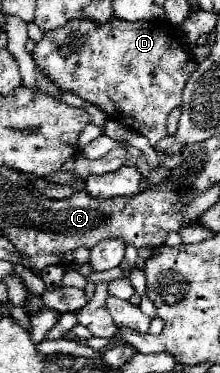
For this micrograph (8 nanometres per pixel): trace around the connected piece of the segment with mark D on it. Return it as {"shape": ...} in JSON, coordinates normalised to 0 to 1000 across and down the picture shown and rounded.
{"shape":[[[373,48],[209,86],[145,155],[264,236],[327,241],[373,268],[455,284],[509,322],[609,322],[555,332],[655,359],[709,391],[764,359],[755,316],[827,279],[827,236],[900,177],[864,129],[809,102],[809,75],[764,54],[736,54],[727,70],[718,59],[564,59],[545,48],[445,64]]]}

